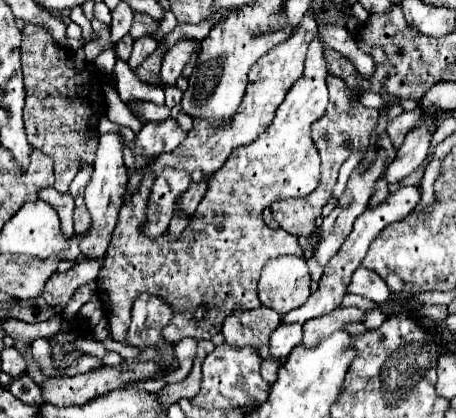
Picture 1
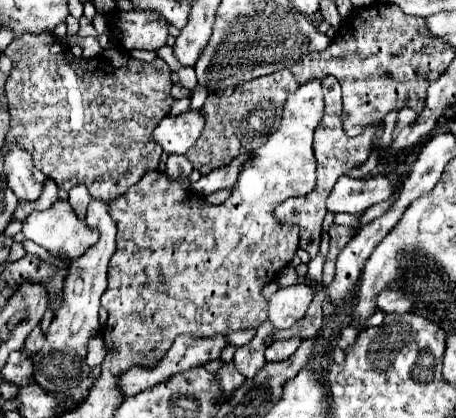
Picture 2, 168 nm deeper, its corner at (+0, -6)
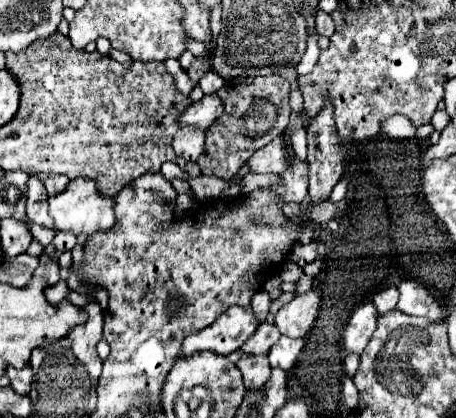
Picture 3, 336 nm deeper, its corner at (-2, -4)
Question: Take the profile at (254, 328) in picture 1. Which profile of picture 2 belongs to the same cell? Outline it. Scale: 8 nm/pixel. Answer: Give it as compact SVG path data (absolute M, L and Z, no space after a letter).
M266 320L258 330L256 330L256 336L236 348L236 354L234 354L234 366L246 374L246 378L254 378L254 374L266 364L266 358L264 358L264 350L266 346L272 342L272 332L274 332L274 326L270 326L270 320Z

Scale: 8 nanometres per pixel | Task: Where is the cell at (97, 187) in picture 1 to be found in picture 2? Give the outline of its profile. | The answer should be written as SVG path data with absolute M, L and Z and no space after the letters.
M92 198L86 214L86 224L92 230L100 232L100 240L86 250L78 260L73 260L68 268L68 278L64 284L64 304L56 312L48 332L46 332L46 344L42 350L32 358L34 362L34 378L42 388L50 388L54 392L60 392L62 396L72 396L82 400L82 396L88 396L86 390L98 380L100 370L90 368L86 360L86 344L88 340L100 330L98 324L98 310L100 310L100 296L106 290L106 272L108 262L116 250L116 226L110 218L110 204L102 202L100 198Z

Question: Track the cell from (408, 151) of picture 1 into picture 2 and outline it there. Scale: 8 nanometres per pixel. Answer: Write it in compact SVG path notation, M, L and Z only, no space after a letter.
M386 174L384 178L378 176L374 182L360 182L350 176L338 178L330 198L328 198L328 210L330 212L350 212L358 214L370 208L376 202L382 202L392 196L392 174Z

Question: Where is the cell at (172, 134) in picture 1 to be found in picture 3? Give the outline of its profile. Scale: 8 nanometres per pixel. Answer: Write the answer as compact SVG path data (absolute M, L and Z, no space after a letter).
M208 94L202 100L194 102L182 116L180 116L180 126L198 126L206 130L216 118L220 118L220 112L224 112L224 104L220 104L220 96Z

